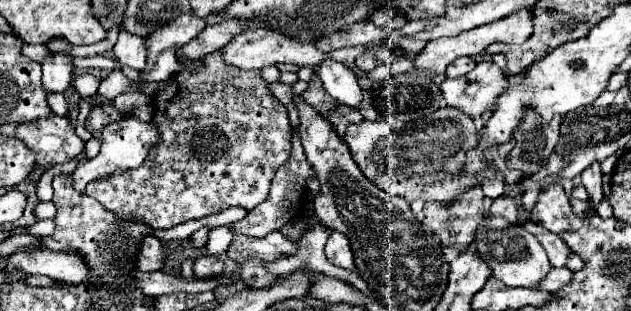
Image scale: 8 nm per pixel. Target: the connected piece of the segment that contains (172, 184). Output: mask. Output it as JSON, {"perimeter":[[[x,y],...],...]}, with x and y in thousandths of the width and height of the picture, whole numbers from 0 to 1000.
{"perimeter":[[[345,164],[326,177],[326,183],[320,190],[320,209],[323,209],[323,215],[320,215],[317,228],[292,222],[292,228],[273,241],[269,260],[263,260],[260,286],[250,293],[250,299],[244,305],[244,344],[247,344],[247,357],[244,357],[241,395],[244,395],[244,402],[250,408],[250,421],[254,421],[254,453],[250,453],[250,466],[238,486],[238,498],[235,498],[235,511],[228,518],[228,531],[219,537],[219,543],[212,543],[212,550],[184,556],[181,569],[168,569],[168,576],[162,576],[162,582],[146,582],[146,588],[136,595],[136,608],[133,608],[136,627],[149,633],[165,672],[181,678],[181,685],[187,685],[187,691],[193,691],[193,698],[200,698],[200,704],[219,704],[219,711],[225,711],[225,717],[235,717],[235,723],[244,730],[244,736],[269,736],[269,730],[276,730],[276,723],[282,723],[282,717],[295,717],[295,711],[301,711],[301,704],[320,704],[320,698],[349,685],[352,672],[361,672],[361,666],[387,666],[387,672],[396,678],[396,672],[403,672],[406,659],[412,659],[412,653],[422,640],[431,569],[437,563],[441,537],[450,531],[450,524],[456,518],[460,479],[463,479],[463,460],[460,460],[463,421],[460,421],[460,383],[456,383],[453,344],[444,338],[444,331],[434,318],[434,305],[431,305],[428,286],[425,286],[425,267],[412,248],[409,228],[384,228],[384,222],[361,215],[361,209],[355,209],[355,196],[352,196],[352,183],[349,183]]]}

